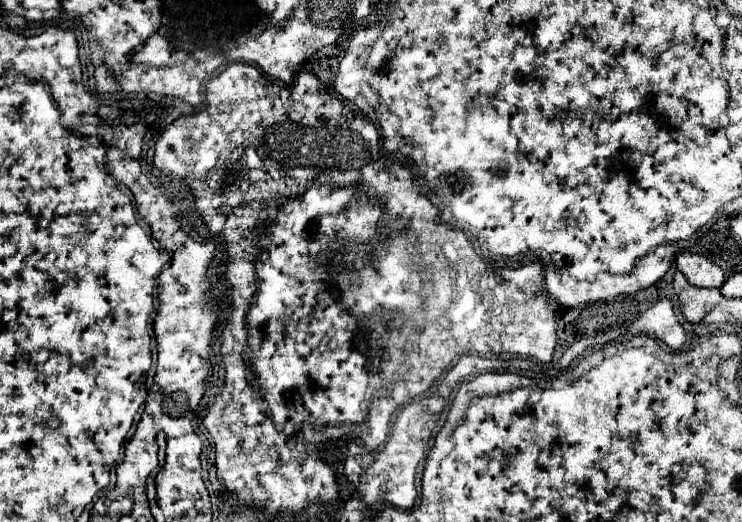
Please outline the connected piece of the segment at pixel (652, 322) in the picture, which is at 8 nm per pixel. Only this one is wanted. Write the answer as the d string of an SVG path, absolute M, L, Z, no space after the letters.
M667 298L651 306L647 312L639 314L637 320L625 326L625 332L629 332L629 338L637 334L649 334L665 342L671 350L681 350L685 344L685 332L673 312L671 300Z

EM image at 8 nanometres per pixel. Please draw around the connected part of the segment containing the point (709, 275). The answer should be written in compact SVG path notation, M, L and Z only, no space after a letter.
M681 254L681 256L675 258L675 266L677 266L679 272L685 274L689 284L699 286L699 288L721 288L723 282L725 282L725 272L717 264L713 264L709 258L701 256L701 254Z

